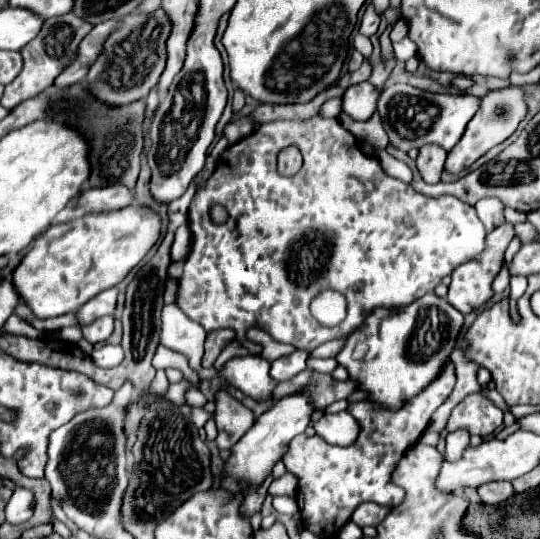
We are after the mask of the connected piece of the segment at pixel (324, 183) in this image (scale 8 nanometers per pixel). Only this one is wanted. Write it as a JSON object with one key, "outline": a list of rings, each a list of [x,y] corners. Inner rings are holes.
{"outline":[[[312,117],[308,121],[276,121],[276,123],[266,123],[260,125],[258,131],[254,131],[252,135],[248,135],[246,139],[240,139],[238,143],[230,145],[218,159],[218,169],[204,181],[204,185],[196,191],[190,209],[188,209],[188,227],[192,233],[192,245],[190,245],[190,253],[186,257],[186,269],[184,275],[178,283],[178,297],[176,303],[178,307],[196,323],[200,323],[206,331],[214,331],[214,329],[234,329],[236,331],[236,339],[252,353],[252,355],[260,355],[262,347],[256,343],[250,343],[246,339],[246,331],[248,327],[260,327],[264,331],[268,331],[276,341],[282,343],[290,343],[294,347],[306,349],[306,351],[314,351],[318,345],[330,341],[330,339],[340,339],[340,337],[348,337],[354,329],[358,329],[362,325],[362,321],[366,319],[366,315],[370,315],[376,307],[404,307],[410,305],[410,301],[416,301],[418,297],[434,291],[434,287],[446,277],[450,275],[458,265],[472,261],[476,255],[480,255],[486,249],[486,229],[482,225],[482,221],[476,215],[476,209],[472,205],[462,203],[456,197],[438,197],[438,199],[430,199],[426,195],[416,193],[410,185],[388,177],[378,159],[368,157],[360,151],[360,143],[358,139],[346,131],[338,119],[322,119],[322,117]],[[288,143],[296,143],[296,147],[300,149],[302,157],[304,157],[304,165],[300,167],[300,171],[294,177],[282,177],[276,171],[276,155],[280,149],[284,149]],[[212,205],[222,205],[228,211],[228,221],[226,223],[214,223],[210,217],[210,209]],[[324,289],[334,289],[340,291],[346,301],[348,301],[348,315],[346,319],[338,325],[338,327],[324,327],[320,323],[316,323],[316,319],[310,315],[310,301]]]}

